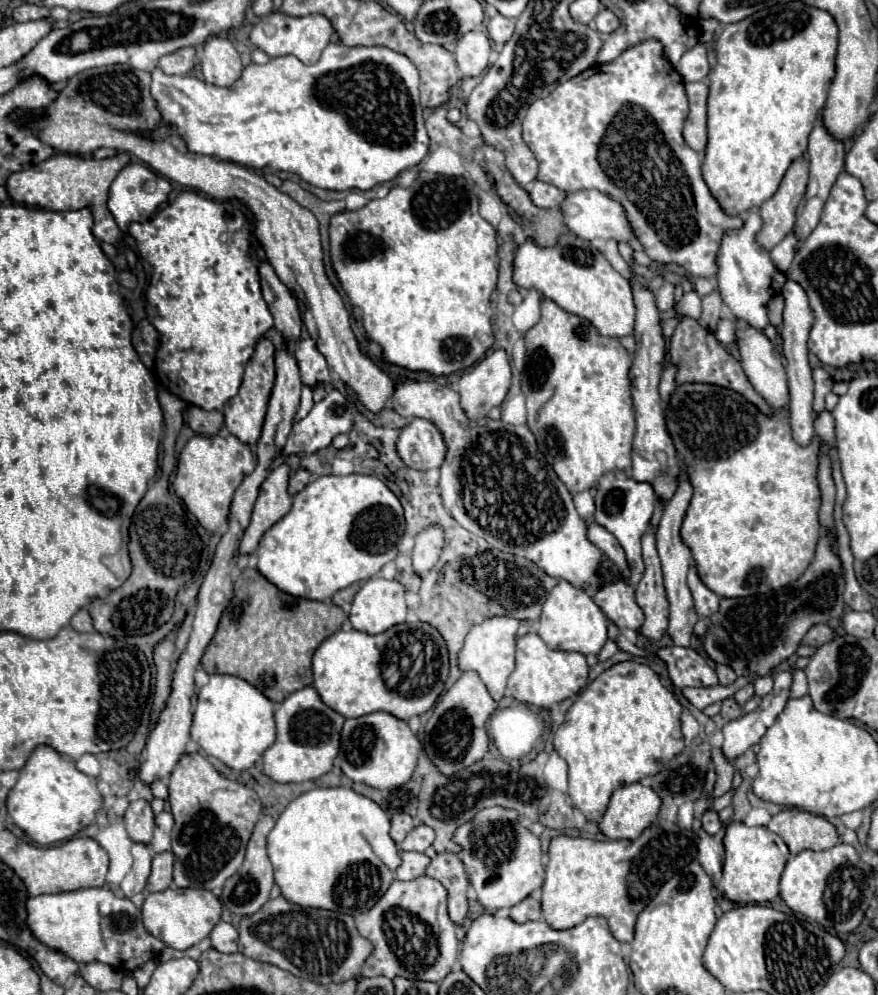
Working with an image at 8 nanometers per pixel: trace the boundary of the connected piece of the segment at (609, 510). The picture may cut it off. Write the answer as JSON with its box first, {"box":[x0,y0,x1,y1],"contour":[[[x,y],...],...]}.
{"box":[594,478,656,586],"contour":[[[622,478],[616,486],[598,488],[594,500],[596,500],[594,520],[596,520],[596,524],[600,524],[608,532],[612,532],[618,538],[618,542],[622,544],[626,558],[628,558],[628,564],[632,568],[630,584],[636,586],[640,582],[642,570],[644,570],[642,554],[640,554],[640,538],[646,532],[650,518],[652,518],[652,512],[654,512],[654,502],[656,502],[654,488],[648,482],[636,482],[634,478]]]}

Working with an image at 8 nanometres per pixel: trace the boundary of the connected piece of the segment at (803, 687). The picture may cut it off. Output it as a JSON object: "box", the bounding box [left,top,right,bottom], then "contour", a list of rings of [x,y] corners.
{"box":[790,670,808,696],"contour":[[[794,670],[794,680],[792,680],[792,688],[790,694],[792,696],[804,696],[808,692],[808,682],[806,682],[806,674],[802,670]]]}

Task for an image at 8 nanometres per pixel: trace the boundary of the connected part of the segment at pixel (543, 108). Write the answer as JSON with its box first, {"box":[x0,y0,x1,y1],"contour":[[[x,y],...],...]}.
{"box":[522,40,742,278],"contour":[[[646,40],[634,48],[630,48],[628,52],[620,54],[616,60],[608,62],[608,64],[598,64],[598,66],[592,66],[588,70],[584,70],[582,74],[562,82],[556,90],[552,90],[546,98],[542,100],[536,100],[530,104],[528,108],[528,114],[522,122],[522,138],[524,142],[528,144],[528,148],[534,152],[536,160],[538,160],[538,180],[546,182],[546,184],[552,184],[564,192],[578,192],[578,190],[588,190],[588,188],[594,188],[594,190],[600,190],[602,194],[608,194],[610,198],[618,200],[626,214],[628,214],[628,220],[632,222],[636,234],[638,234],[638,240],[642,242],[646,254],[654,260],[654,262],[662,262],[662,264],[678,264],[678,266],[684,266],[690,274],[694,276],[704,276],[704,278],[714,278],[716,276],[716,252],[718,252],[718,244],[720,244],[720,238],[724,234],[724,230],[732,230],[732,228],[740,228],[742,226],[742,218],[740,216],[730,216],[724,212],[724,208],[718,204],[718,200],[712,196],[710,188],[706,186],[704,178],[702,178],[702,156],[696,154],[686,142],[684,142],[684,136],[682,136],[682,130],[684,130],[684,122],[688,118],[688,100],[686,100],[686,92],[684,92],[684,82],[680,78],[680,74],[670,66],[670,62],[662,56],[662,46],[660,42],[656,40]]]}

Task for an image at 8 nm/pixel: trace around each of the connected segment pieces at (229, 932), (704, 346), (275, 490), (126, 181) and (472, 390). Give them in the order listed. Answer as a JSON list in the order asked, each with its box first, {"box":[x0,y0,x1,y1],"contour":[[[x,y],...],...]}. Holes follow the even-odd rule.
[{"box":[210,922,238,954],"contour":[[[218,922],[210,932],[210,940],[212,940],[212,948],[224,954],[238,952],[238,930],[228,922]]]},{"box":[670,318,770,414],"contour":[[[682,318],[678,328],[674,330],[672,340],[670,340],[670,356],[672,356],[672,362],[678,366],[678,376],[676,376],[678,384],[684,384],[684,382],[704,382],[704,384],[724,386],[724,388],[740,392],[744,398],[748,398],[748,402],[752,402],[760,410],[764,410],[764,414],[770,414],[768,402],[752,388],[752,384],[748,382],[740,362],[734,356],[730,356],[722,348],[722,344],[714,338],[714,334],[710,330],[702,328],[694,318]],[[678,334],[680,334],[680,340],[678,340]]]},{"box":[240,464,292,554],"contour":[[[280,464],[272,468],[272,472],[262,482],[250,526],[240,542],[240,554],[256,552],[264,532],[272,528],[292,508],[292,496],[288,494],[288,478],[290,478],[290,466]]]},{"box":[108,162,172,232],"contour":[[[132,162],[114,178],[110,192],[108,192],[108,208],[110,208],[116,224],[120,226],[120,230],[126,232],[130,222],[146,222],[156,212],[156,208],[168,200],[170,190],[172,190],[172,186],[168,180],[164,180],[162,176],[158,176],[144,164]]]},{"box":[458,350,510,418],"contour":[[[492,350],[458,382],[462,408],[470,418],[482,418],[492,406],[500,406],[510,388],[510,358],[506,350]]]}]

